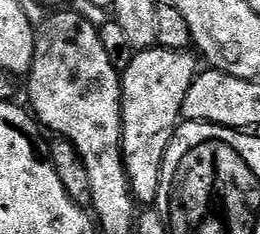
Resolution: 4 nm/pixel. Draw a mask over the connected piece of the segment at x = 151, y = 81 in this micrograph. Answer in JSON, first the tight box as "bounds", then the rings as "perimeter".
{"bounds":[121,46,199,205],"perimeter":[[[158,46],[138,51],[121,75],[121,152],[129,187],[134,200],[145,203],[141,205],[157,202],[163,157],[179,126],[183,97],[187,97],[187,89],[191,89],[199,74],[198,56],[189,54],[188,50],[172,51]]]}

